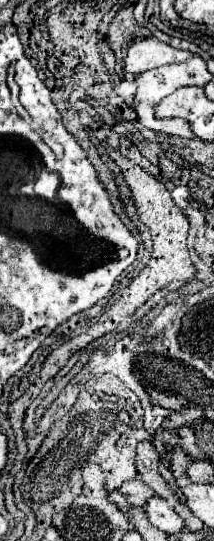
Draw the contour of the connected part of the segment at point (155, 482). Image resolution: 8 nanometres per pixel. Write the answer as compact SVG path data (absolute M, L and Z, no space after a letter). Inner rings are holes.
M142 441L136 449L136 467L138 467L138 473L142 475L142 481L152 487L156 491L158 497L164 497L168 501L174 501L176 495L174 495L174 489L166 483L166 479L160 475L158 471L158 465L160 465L160 455L156 451L156 447L150 443L150 441Z

